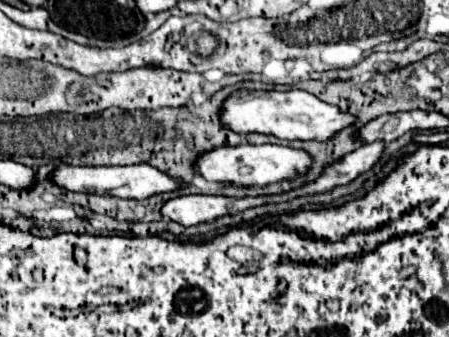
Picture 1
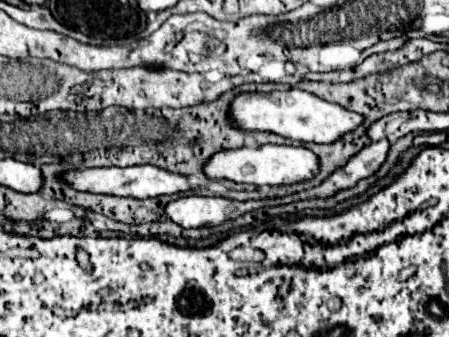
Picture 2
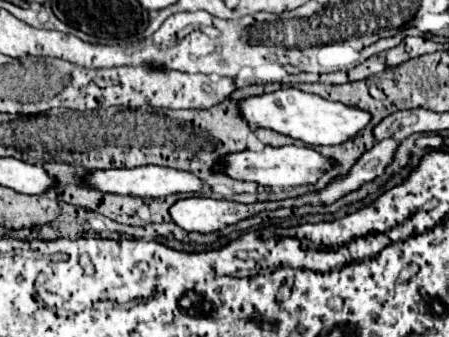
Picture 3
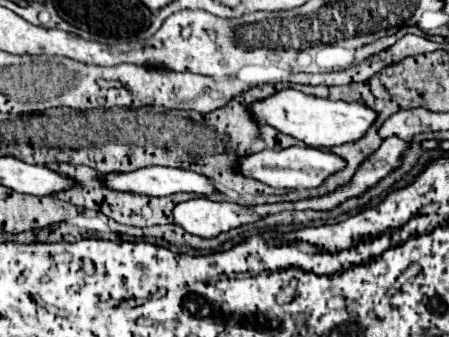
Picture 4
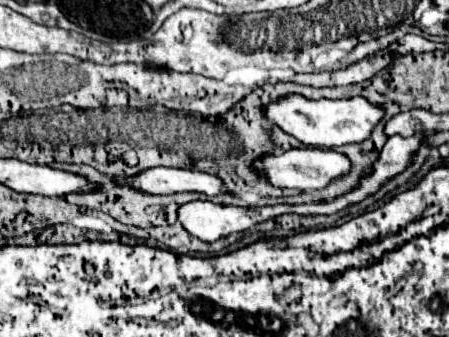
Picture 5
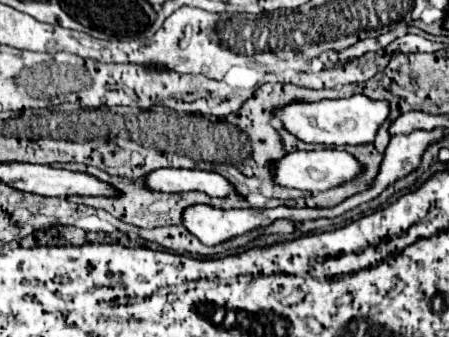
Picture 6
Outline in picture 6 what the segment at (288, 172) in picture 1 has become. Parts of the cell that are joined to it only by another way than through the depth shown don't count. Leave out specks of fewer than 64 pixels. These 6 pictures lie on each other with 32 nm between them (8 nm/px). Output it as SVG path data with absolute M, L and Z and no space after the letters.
M294 150L288 152L284 160L276 164L276 182L286 188L298 188L298 190L328 190L330 186L336 186L338 182L346 182L348 178L356 176L356 162L340 150Z

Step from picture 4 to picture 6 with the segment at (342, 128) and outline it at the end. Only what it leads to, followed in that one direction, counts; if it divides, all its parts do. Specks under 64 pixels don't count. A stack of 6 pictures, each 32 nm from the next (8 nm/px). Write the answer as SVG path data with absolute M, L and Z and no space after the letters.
M362 94L342 98L342 100L320 100L320 102L304 102L294 100L280 108L272 110L272 116L294 134L298 140L308 144L320 144L326 148L336 148L344 144L368 144L374 140L378 126L386 120L390 108L388 102L376 102Z

